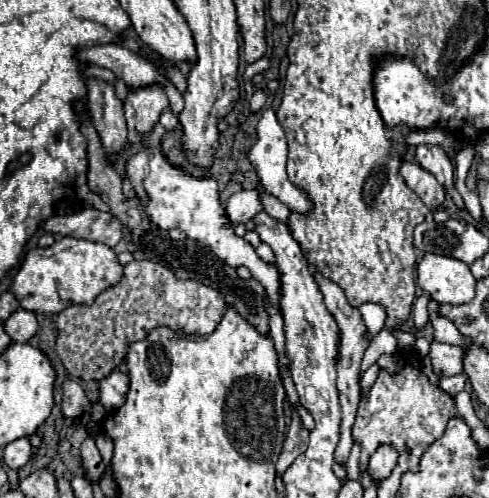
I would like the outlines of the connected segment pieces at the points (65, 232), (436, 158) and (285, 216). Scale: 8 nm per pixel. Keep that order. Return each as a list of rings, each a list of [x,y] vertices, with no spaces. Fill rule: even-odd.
[[[93,206],[81,208],[73,214],[65,216],[53,216],[45,220],[43,230],[61,234],[61,236],[73,236],[93,242],[103,242],[107,246],[115,246],[123,238],[123,224],[117,216],[111,212],[101,212]]]
[[[417,146],[417,162],[425,170],[433,172],[433,176],[449,190],[459,208],[465,208],[461,194],[453,188],[453,164],[441,146]]]
[[[259,186],[257,190],[261,192],[261,200],[265,200],[265,212],[267,212],[271,218],[275,218],[277,222],[287,224],[287,222],[289,222],[289,214],[291,214],[289,208],[285,208],[285,204],[281,204],[275,196],[271,196],[269,192],[265,192],[263,186]]]

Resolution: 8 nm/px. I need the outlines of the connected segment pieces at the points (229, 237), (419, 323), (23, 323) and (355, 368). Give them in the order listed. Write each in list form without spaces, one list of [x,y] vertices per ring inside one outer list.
[[[147,148],[127,162],[127,178],[131,180],[137,198],[141,200],[141,206],[145,208],[145,214],[149,220],[153,220],[159,228],[171,230],[179,228],[187,234],[187,238],[207,244],[221,260],[225,260],[229,266],[247,266],[257,282],[263,284],[267,302],[275,306],[279,312],[279,300],[281,300],[281,274],[275,264],[263,262],[255,248],[241,236],[235,234],[231,220],[227,218],[225,206],[219,200],[219,190],[215,178],[191,178],[181,168],[175,168],[169,164],[169,160],[161,154],[159,148]]]
[[[424,295],[418,297],[414,302],[412,314],[415,330],[423,327],[429,321],[429,314],[427,310],[428,303],[429,298]]]
[[[23,308],[15,310],[13,316],[9,316],[9,320],[3,322],[3,326],[5,326],[5,332],[13,338],[13,342],[21,342],[21,344],[29,342],[39,330],[39,322],[35,314]]]
[[[307,264],[309,266],[309,272],[313,274],[321,294],[323,294],[323,300],[325,300],[325,306],[327,310],[333,314],[333,318],[337,320],[339,324],[339,330],[341,330],[341,344],[339,344],[339,362],[337,362],[337,390],[339,390],[339,402],[341,402],[341,438],[339,438],[339,444],[335,448],[335,462],[345,466],[347,464],[347,458],[349,458],[349,452],[351,452],[351,446],[353,446],[353,438],[351,438],[351,428],[353,428],[353,422],[355,422],[355,416],[357,416],[357,406],[359,406],[359,394],[361,394],[361,388],[359,388],[359,372],[361,372],[361,356],[367,348],[367,340],[361,340],[361,314],[357,312],[357,308],[353,308],[347,298],[339,292],[339,286],[325,278],[317,266],[313,264]]]

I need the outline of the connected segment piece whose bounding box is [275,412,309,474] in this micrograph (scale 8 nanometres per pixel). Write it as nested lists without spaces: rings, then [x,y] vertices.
[[[293,412],[293,424],[289,426],[287,438],[283,442],[283,452],[279,454],[277,464],[275,464],[277,474],[283,474],[293,464],[293,460],[307,450],[307,444],[309,444],[309,430],[301,424],[299,414]]]

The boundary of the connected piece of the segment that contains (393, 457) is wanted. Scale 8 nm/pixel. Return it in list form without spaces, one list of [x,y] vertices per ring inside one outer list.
[[[381,444],[373,452],[373,456],[369,460],[369,468],[367,468],[369,476],[373,478],[373,482],[385,480],[393,472],[393,468],[397,466],[397,456],[399,456],[397,450],[393,446],[389,446],[389,444]]]

